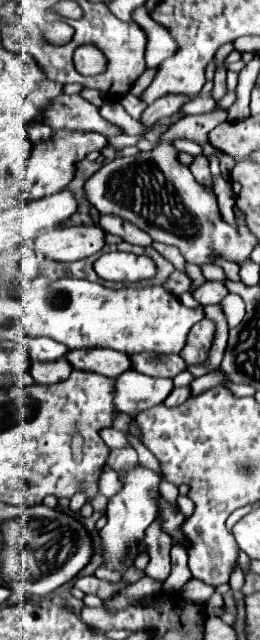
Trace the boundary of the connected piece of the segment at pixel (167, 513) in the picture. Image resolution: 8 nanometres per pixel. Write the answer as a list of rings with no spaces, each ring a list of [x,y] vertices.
[[[160,500],[160,518],[164,520],[162,528],[164,528],[176,542],[186,544],[186,540],[184,540],[184,532],[180,530],[182,524],[184,524],[184,516],[182,516],[182,512],[176,512],[170,504],[166,504],[164,500]]]

